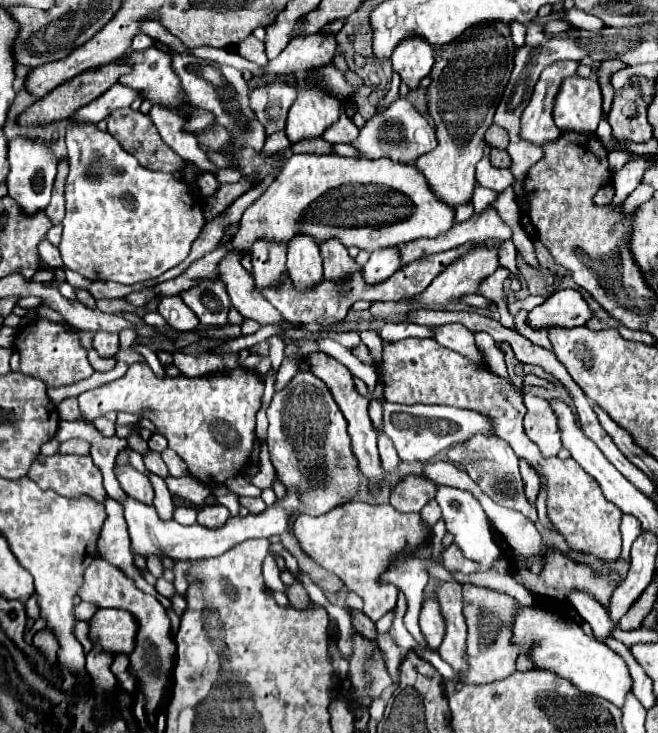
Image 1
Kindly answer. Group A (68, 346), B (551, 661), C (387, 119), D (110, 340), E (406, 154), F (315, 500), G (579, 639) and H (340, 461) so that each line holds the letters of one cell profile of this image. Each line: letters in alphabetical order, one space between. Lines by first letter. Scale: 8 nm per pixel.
A
B G
C E
D
F H

